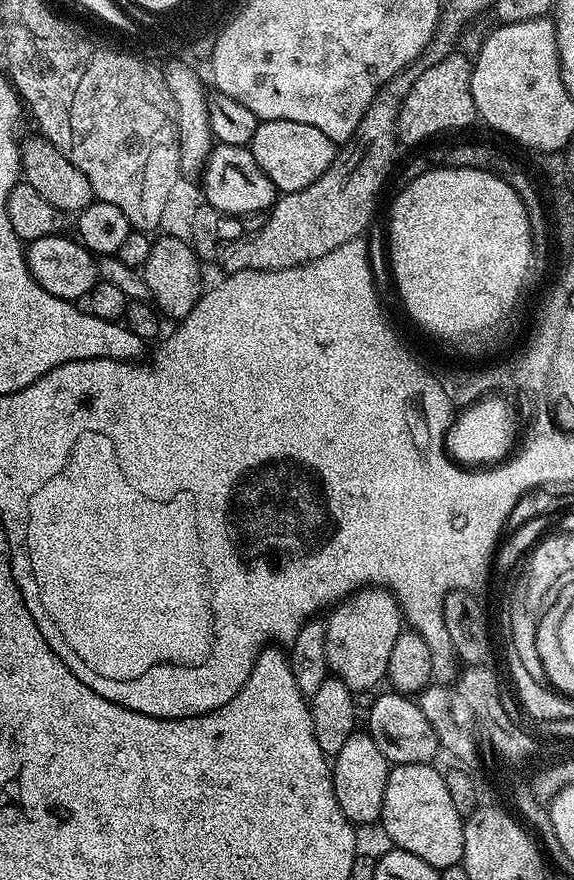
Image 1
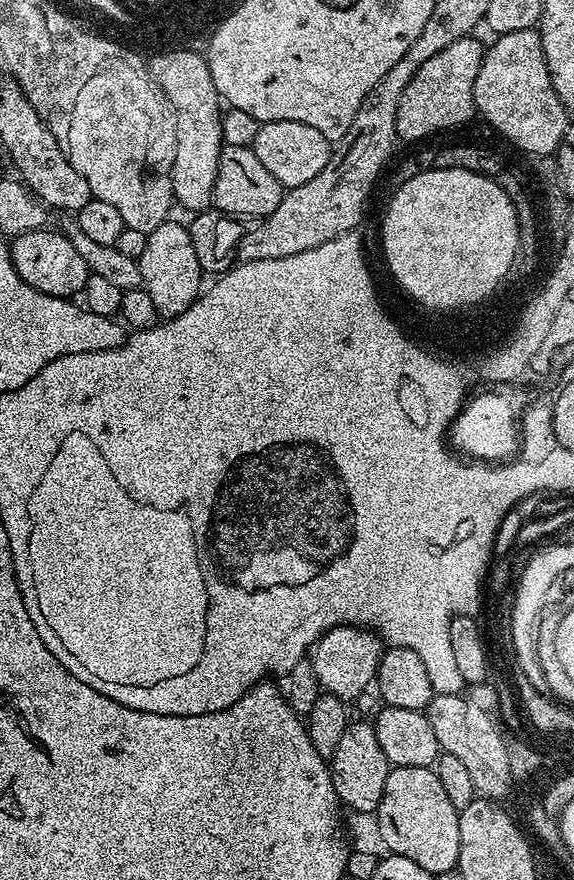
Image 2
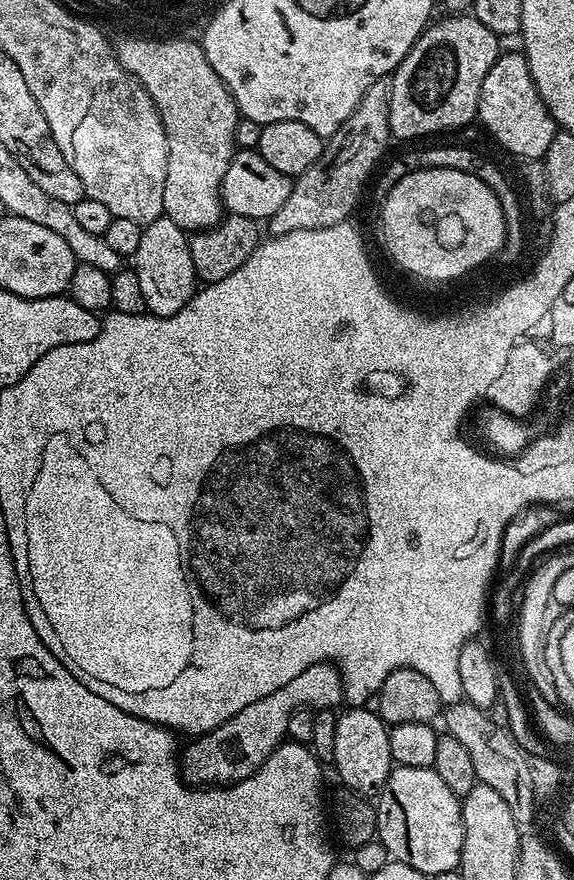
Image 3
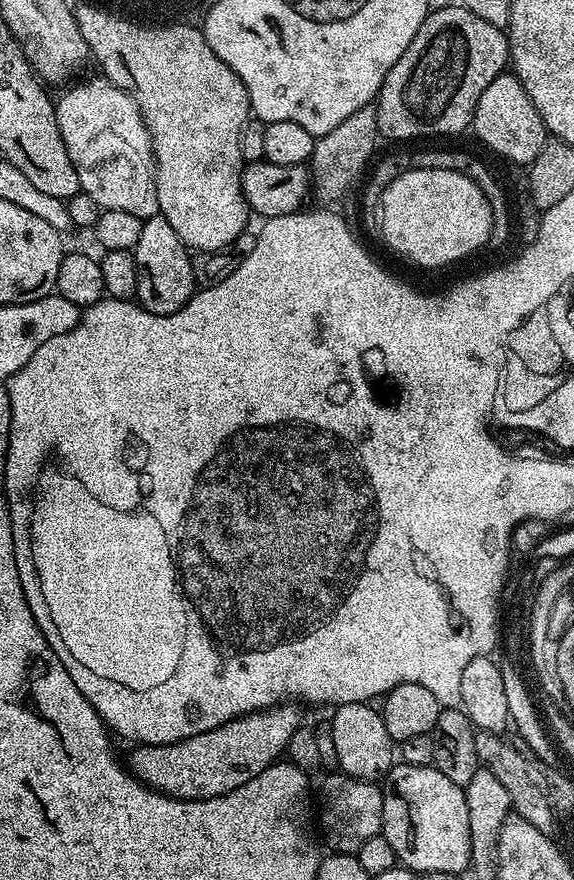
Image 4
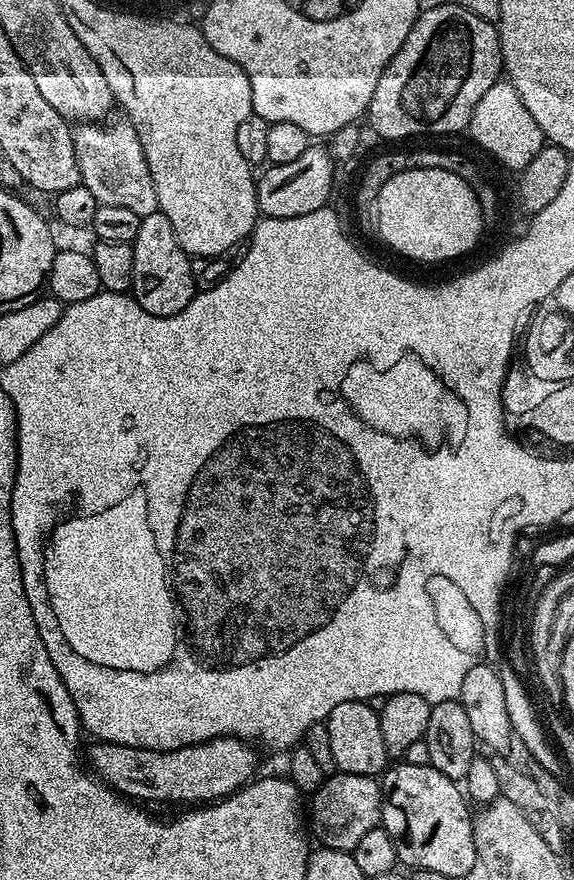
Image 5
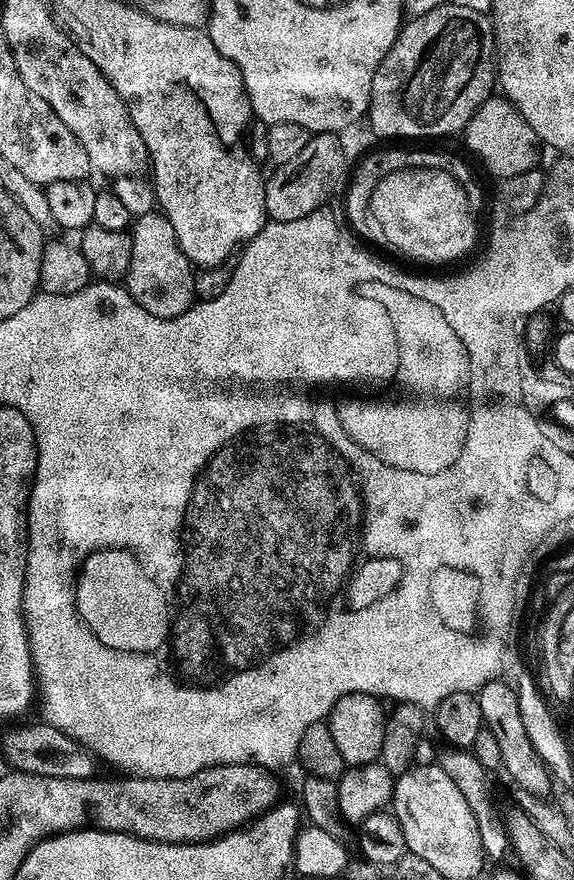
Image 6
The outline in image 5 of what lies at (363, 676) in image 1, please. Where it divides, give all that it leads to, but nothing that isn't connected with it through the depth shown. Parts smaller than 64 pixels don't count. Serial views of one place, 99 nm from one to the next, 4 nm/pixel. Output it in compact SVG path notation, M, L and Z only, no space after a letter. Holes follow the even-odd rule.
M219 736L174 750L92 742L88 756L86 748L86 764L109 788L133 801L165 800L168 804L196 806L201 802L223 800L249 783L257 775L255 750L249 741L236 736Z

